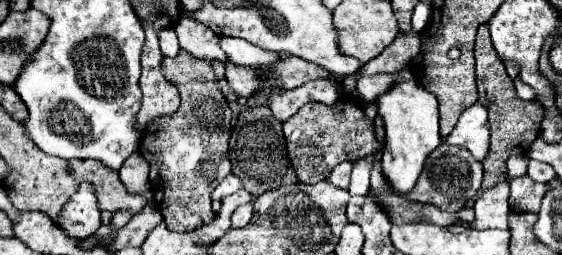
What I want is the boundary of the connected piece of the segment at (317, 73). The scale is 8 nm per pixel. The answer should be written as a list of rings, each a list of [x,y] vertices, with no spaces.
[[[286,56],[284,60],[278,60],[270,66],[270,70],[274,72],[276,80],[280,80],[284,90],[298,88],[316,78],[334,78],[330,72],[324,72],[324,68],[320,68],[318,64],[312,64],[296,56]]]

